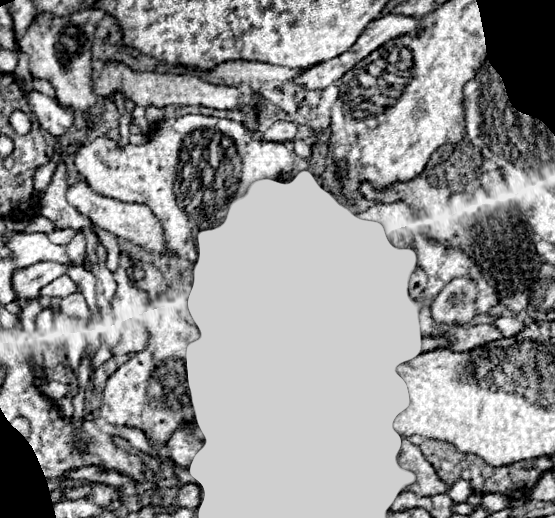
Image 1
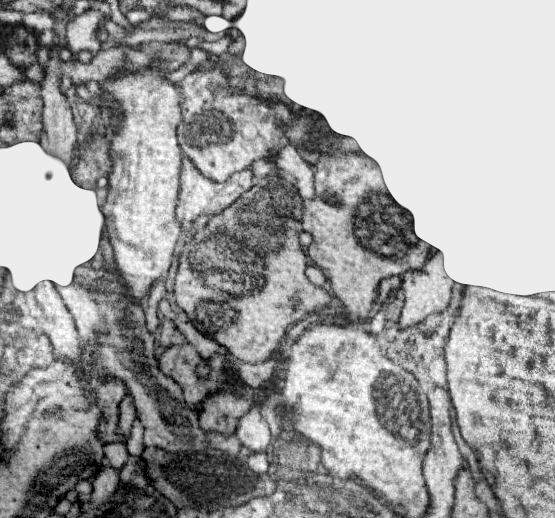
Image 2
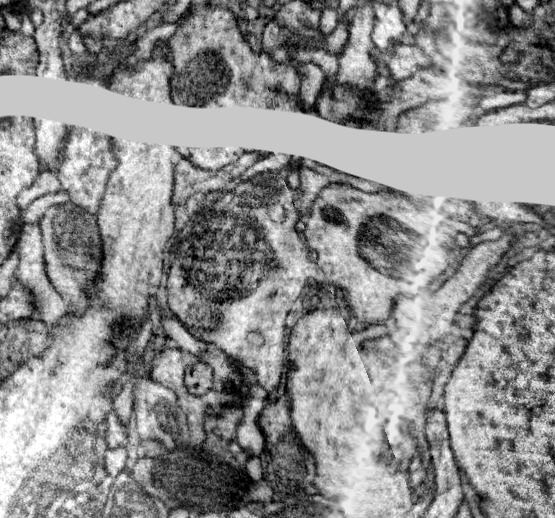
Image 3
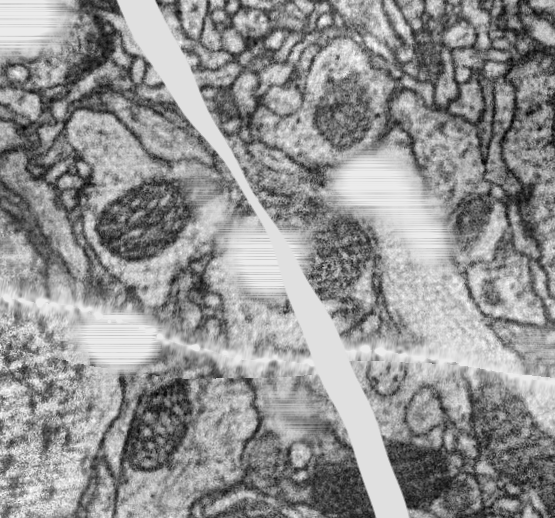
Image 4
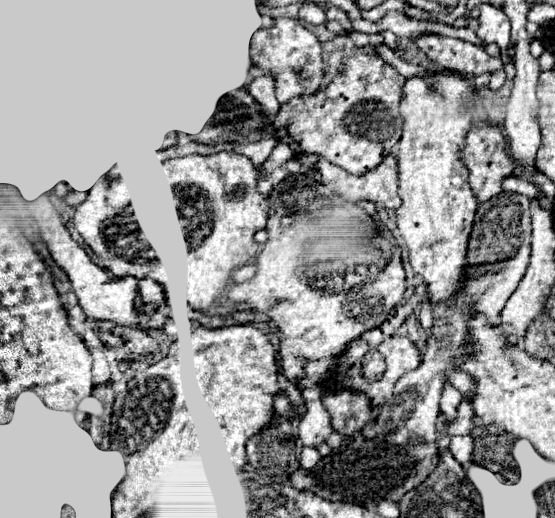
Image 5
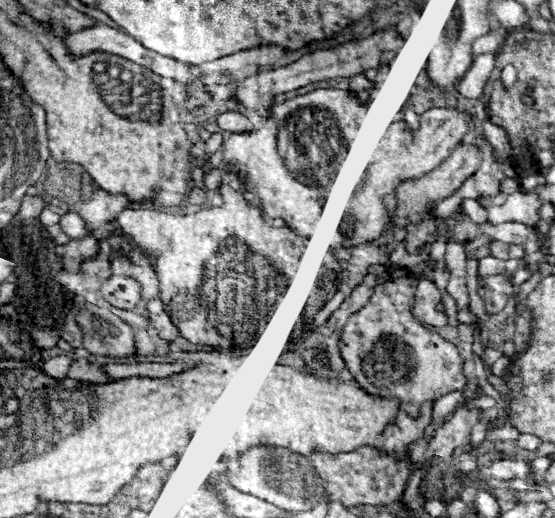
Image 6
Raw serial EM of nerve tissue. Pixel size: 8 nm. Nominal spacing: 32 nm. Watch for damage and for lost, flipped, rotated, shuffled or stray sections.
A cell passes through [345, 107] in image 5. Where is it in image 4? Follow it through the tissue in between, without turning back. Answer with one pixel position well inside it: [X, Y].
[344, 109]

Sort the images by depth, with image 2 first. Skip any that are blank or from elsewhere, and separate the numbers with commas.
2, 5, 3, 6, 1, 4

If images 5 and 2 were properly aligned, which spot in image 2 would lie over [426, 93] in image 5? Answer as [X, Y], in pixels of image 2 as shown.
[152, 101]

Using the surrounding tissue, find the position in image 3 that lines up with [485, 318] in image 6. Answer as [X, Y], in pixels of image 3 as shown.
[273, 17]

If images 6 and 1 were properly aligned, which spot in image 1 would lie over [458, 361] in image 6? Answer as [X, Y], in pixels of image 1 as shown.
[106, 394]

